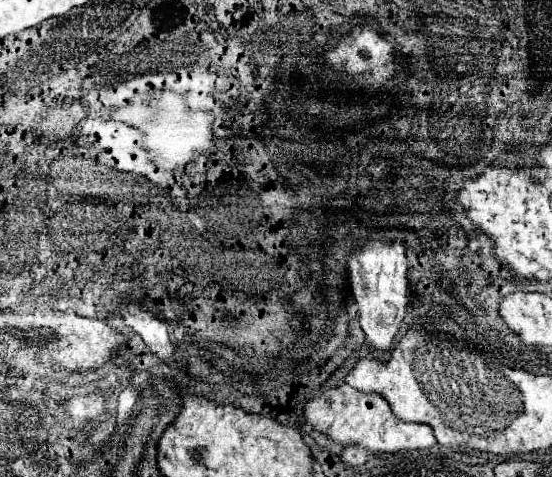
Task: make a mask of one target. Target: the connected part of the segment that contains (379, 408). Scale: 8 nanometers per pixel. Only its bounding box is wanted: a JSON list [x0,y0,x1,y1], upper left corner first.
[305,383,437,453]

